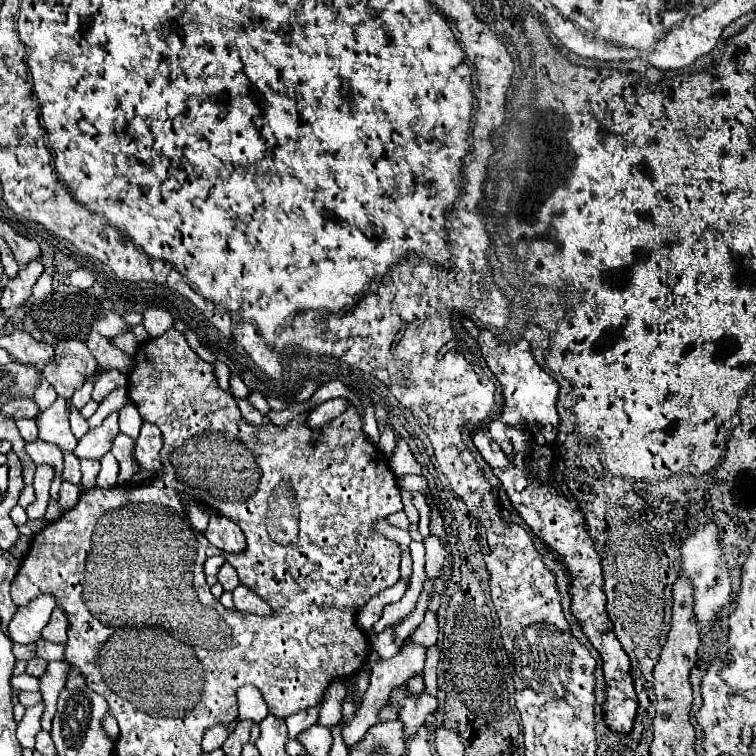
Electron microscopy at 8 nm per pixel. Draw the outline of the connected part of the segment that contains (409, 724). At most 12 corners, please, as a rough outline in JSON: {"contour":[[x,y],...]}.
{"contour":[[434,696],[400,698],[398,720],[412,736],[436,710]]}

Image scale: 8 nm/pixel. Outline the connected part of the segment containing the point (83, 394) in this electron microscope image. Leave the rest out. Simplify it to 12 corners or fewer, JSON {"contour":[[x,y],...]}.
{"contour":[[92,378],[86,380],[86,386],[72,396],[76,408],[90,400],[92,392]]}

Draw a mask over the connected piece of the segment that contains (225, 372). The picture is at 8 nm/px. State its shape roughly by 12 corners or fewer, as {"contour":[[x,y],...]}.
{"contour":[[216,360],[214,376],[224,392],[230,392],[230,370]]}

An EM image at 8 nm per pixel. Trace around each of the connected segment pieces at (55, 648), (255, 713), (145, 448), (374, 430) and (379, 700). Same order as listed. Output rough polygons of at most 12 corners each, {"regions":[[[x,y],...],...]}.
{"regions":[[[40,638],[36,654],[44,660],[62,660],[64,644]],[[242,686],[238,720],[262,722],[268,706],[256,686]],[[144,422],[136,440],[136,460],[160,470],[162,432]],[[364,406],[364,434],[372,444],[378,444],[378,426],[374,410]],[[406,646],[372,666],[358,718],[342,730],[346,746],[378,722],[392,688],[424,670],[424,648]]]}

